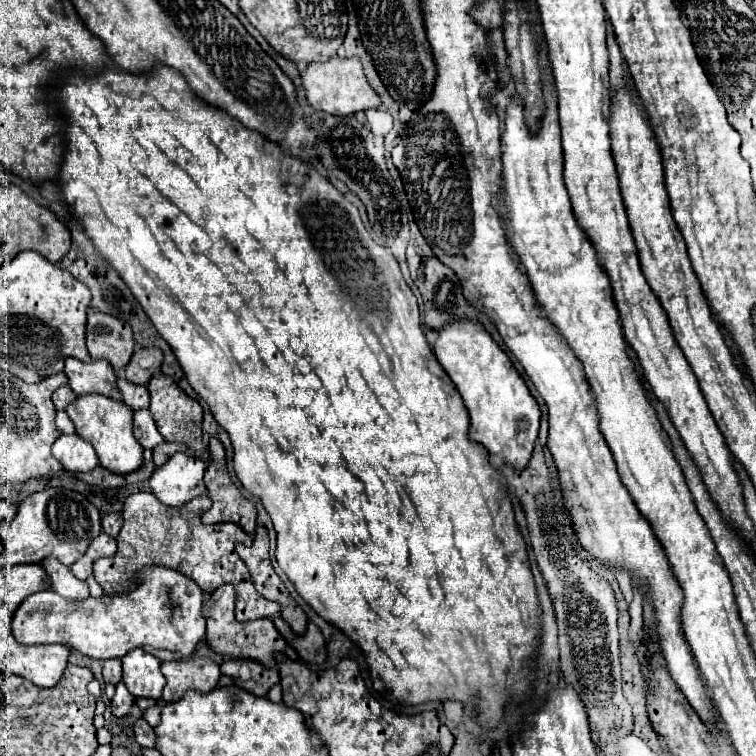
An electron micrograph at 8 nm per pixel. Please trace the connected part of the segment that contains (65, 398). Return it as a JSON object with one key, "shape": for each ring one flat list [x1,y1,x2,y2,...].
{"shape":[[60,386,60,388,54,392,54,406,56,406,56,410,64,410,74,398,76,398,76,394,72,392,70,386]]}

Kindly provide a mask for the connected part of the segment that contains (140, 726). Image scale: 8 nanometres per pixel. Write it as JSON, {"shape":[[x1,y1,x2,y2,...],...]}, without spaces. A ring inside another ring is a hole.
{"shape":[[138,718,132,728,134,728,134,738,142,748,154,748,156,746,156,734,144,718]]}

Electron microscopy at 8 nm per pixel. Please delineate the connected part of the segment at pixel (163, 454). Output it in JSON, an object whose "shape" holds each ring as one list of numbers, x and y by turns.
{"shape":[[162,442,158,444,158,448,152,452,152,460,156,466,162,466,172,454,176,452,190,452,184,444,172,444,172,442]]}

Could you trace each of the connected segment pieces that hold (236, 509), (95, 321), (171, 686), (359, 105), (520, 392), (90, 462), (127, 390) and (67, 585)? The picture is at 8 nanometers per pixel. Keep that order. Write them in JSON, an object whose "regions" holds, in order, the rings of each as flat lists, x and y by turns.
{"regions":[[[210,438,210,464,204,474,204,482,208,488,208,496,212,498,212,508,202,514,204,524,218,524,218,522,236,522,248,534,256,530,256,506,252,500,244,498,236,484,232,484,228,468,226,468,226,454,224,446,218,438]],[[96,310,88,312,86,344,94,360,104,358,114,370,122,370,134,354,134,338,130,326,110,314]],[[190,658,176,662,162,662,162,674,166,676,164,700,176,702,186,690,208,692,216,688,220,678,220,666,210,658]],[[334,54,326,62,312,62,300,74,300,78,302,78,302,86,306,90,306,100,316,110,324,110,324,112,330,112,336,116,346,116,346,114,354,114,358,110,368,110,368,108,380,106,380,96,368,84,364,66,362,66,360,58,356,58,356,56,340,58,338,54]],[[458,320,442,328,434,344,434,354,468,408,468,438,482,444,492,456,500,456,506,466,512,466,514,470,526,468,538,438,540,406,514,370,510,358,490,338,482,324,474,320]],[[76,434,60,436,52,446,52,454,68,472,90,472,98,466,98,456,92,444]],[[118,378,118,390,124,396,124,404,130,406,132,410,140,410,140,408,148,408,150,404,150,396,146,386,140,384,132,384,126,378]],[[44,558,42,560,44,570,48,572,48,576,52,578,52,590,58,592,64,598,72,598,72,600,84,600,88,598,88,584,84,580,78,580,68,566,64,566,62,562,58,562,56,558]]]}

